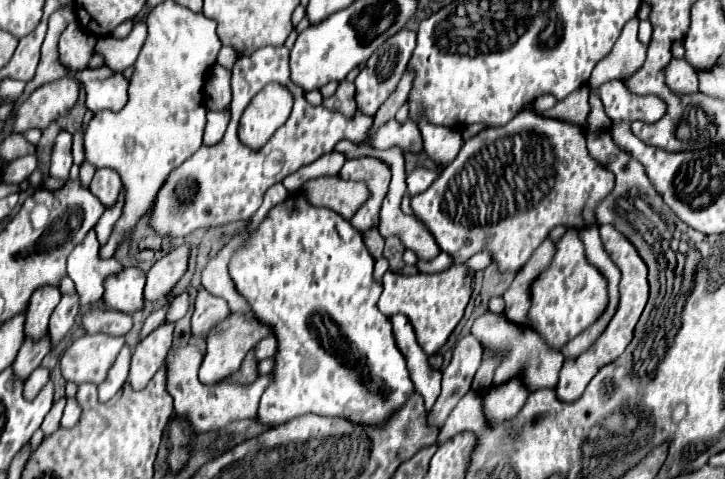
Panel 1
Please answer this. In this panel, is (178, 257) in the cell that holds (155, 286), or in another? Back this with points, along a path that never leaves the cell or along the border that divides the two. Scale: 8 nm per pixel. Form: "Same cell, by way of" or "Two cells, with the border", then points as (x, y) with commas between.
Same cell, by way of (175, 276)

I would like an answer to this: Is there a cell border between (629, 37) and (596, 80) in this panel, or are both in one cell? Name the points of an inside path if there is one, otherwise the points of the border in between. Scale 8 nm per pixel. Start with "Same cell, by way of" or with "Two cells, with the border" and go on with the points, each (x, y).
Same cell, by way of (615, 60)

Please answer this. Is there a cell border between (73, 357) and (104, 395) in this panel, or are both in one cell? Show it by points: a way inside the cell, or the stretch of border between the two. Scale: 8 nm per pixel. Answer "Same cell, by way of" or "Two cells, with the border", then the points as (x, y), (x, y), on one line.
Two cells, with the border (97, 385), (106, 379), (108, 370), (112, 367), (120, 350), (125, 345)

